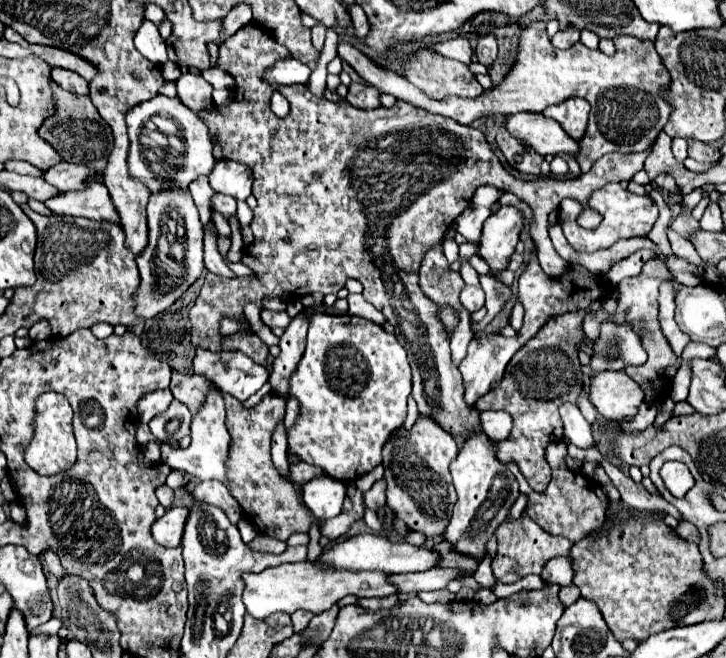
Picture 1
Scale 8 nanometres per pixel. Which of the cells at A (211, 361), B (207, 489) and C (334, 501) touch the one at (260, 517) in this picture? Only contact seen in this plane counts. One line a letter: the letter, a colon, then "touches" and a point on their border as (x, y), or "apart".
A: touches (233, 396)
B: touches (235, 499)
C: touches (309, 511)

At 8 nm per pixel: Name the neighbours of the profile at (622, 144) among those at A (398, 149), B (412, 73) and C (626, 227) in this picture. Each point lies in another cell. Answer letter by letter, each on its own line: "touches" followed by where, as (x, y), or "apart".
A: touches (435, 113)
B: touches (440, 99)
C: apart

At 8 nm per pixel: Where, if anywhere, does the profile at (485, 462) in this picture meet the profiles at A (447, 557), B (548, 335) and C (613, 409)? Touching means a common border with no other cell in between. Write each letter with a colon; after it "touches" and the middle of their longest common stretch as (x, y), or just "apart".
A: touches (459, 551)
B: touches (497, 455)
C: apart

